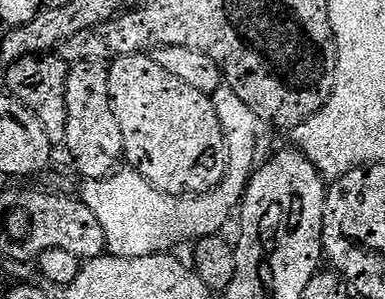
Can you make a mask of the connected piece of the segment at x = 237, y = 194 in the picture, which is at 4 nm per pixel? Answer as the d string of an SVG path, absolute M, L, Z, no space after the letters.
M221 85L212 97L212 104L218 113L218 121L224 130L228 150L228 164L222 181L214 189L185 201L178 195L161 195L151 187L138 172L120 169L106 179L84 179L84 188L79 198L98 217L102 233L106 237L106 251L109 255L120 255L123 259L150 257L151 254L171 252L179 243L205 239L207 235L221 234L228 218L237 214L248 192L248 183L258 166L256 146L260 143L262 124L254 109L234 93L227 85Z

